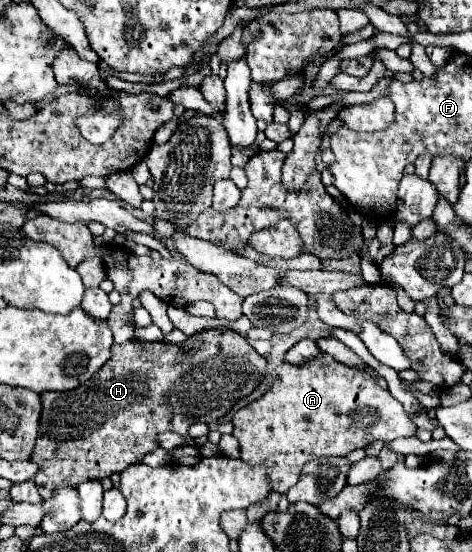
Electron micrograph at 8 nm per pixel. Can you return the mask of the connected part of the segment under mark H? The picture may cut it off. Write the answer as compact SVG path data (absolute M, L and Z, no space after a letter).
M203 329L187 337L181 345L149 343L131 339L111 347L111 359L81 387L67 393L41 393L43 411L39 421L39 437L31 459L39 463L39 473L33 481L43 499L53 497L59 487L77 487L85 481L105 479L121 473L131 463L141 463L143 457L157 449L157 435L163 431L179 431L181 435L193 423L221 421L231 407L253 393L267 375L267 361L261 357L237 331Z

